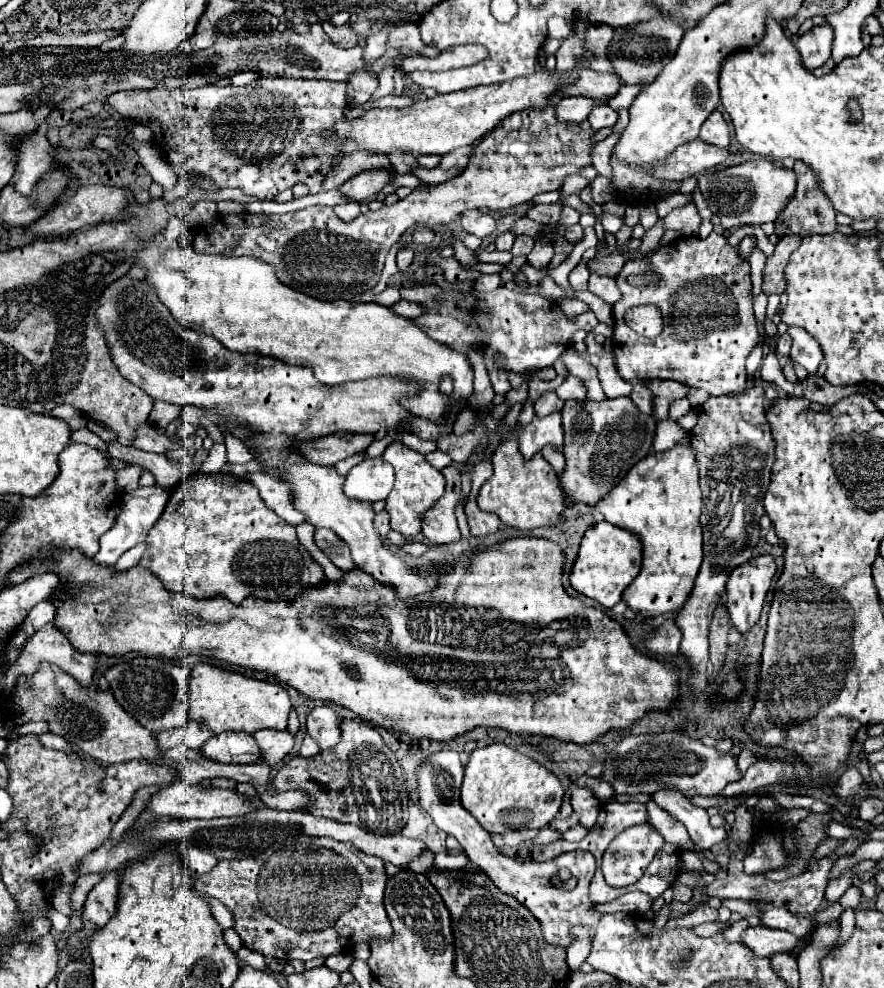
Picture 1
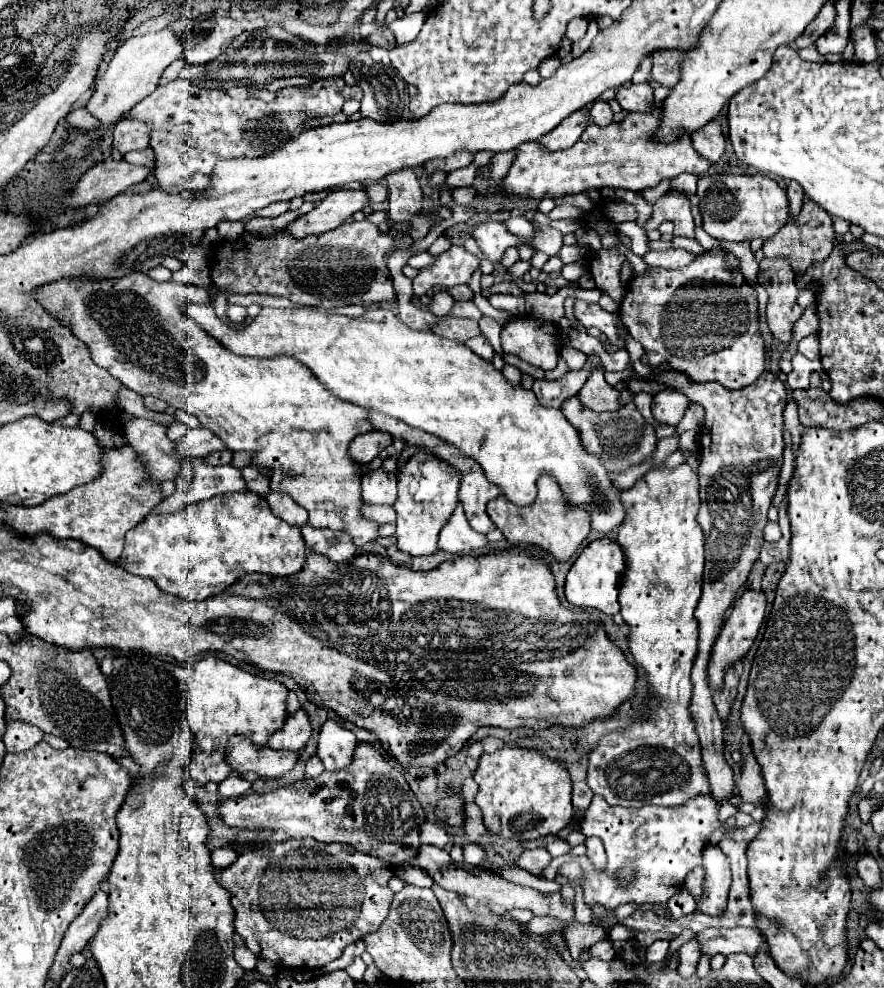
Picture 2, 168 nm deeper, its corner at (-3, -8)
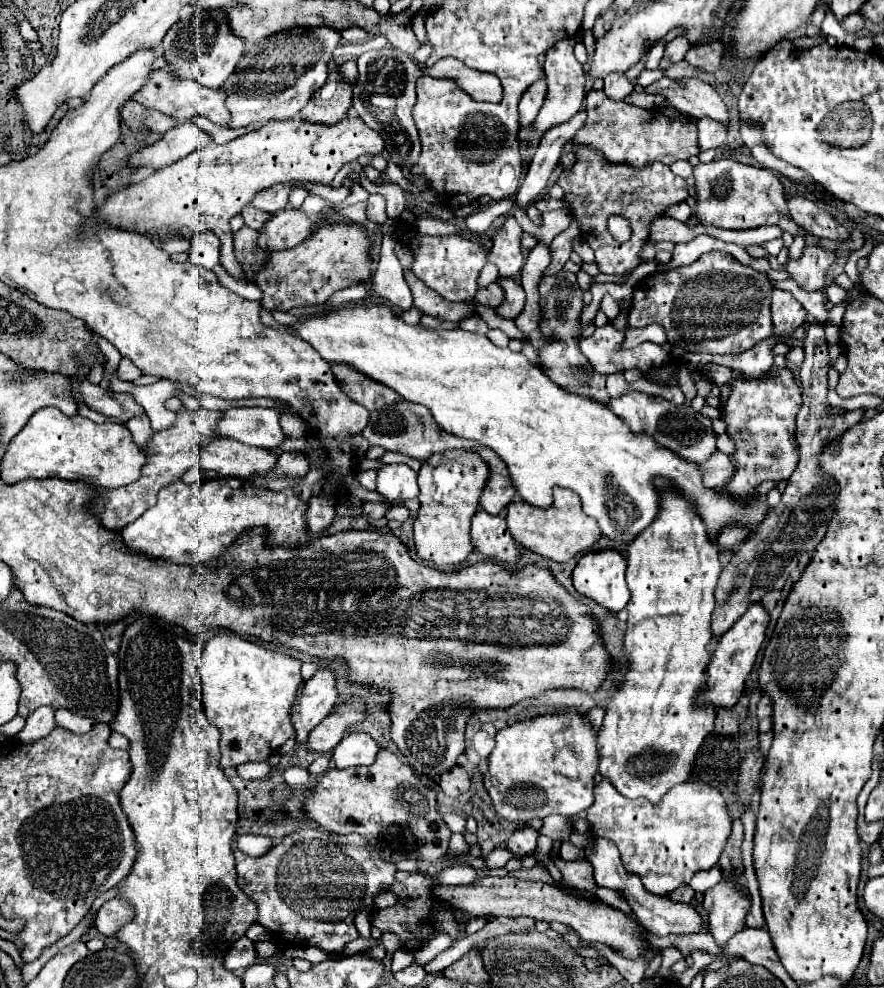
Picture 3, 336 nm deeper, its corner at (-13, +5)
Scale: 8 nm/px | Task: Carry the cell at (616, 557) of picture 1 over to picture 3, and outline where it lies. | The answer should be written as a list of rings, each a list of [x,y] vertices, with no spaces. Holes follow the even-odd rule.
[[[615,548],[587,552],[573,570],[573,586],[579,594],[593,598],[611,612],[619,612],[629,602],[625,570],[625,556]]]

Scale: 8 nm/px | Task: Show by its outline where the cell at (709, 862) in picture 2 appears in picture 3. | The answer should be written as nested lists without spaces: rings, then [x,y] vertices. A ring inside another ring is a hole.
[[[721,880],[705,892],[703,908],[709,916],[711,934],[717,944],[725,944],[745,924],[745,914],[751,906],[747,890],[735,880]]]

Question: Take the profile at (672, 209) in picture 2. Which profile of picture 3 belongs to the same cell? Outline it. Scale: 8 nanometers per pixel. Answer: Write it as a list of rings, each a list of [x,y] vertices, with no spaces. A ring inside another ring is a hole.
[[[575,150],[575,164],[573,170],[567,174],[559,176],[559,184],[565,190],[565,200],[569,202],[569,211],[571,215],[581,220],[581,232],[583,238],[587,240],[587,244],[593,248],[595,252],[595,262],[599,266],[599,270],[603,274],[615,274],[621,276],[629,270],[633,270],[635,266],[639,266],[639,250],[645,242],[645,226],[651,218],[665,214],[667,206],[677,204],[677,202],[685,202],[689,198],[689,186],[681,176],[675,176],[669,166],[659,166],[659,162],[653,162],[651,166],[645,166],[643,170],[635,170],[633,166],[607,166],[607,162],[603,162],[603,158],[599,158],[599,154],[595,154],[593,150]],[[609,216],[621,216],[625,220],[629,220],[631,224],[631,238],[627,242],[617,242],[609,228],[607,228],[607,220]]]

